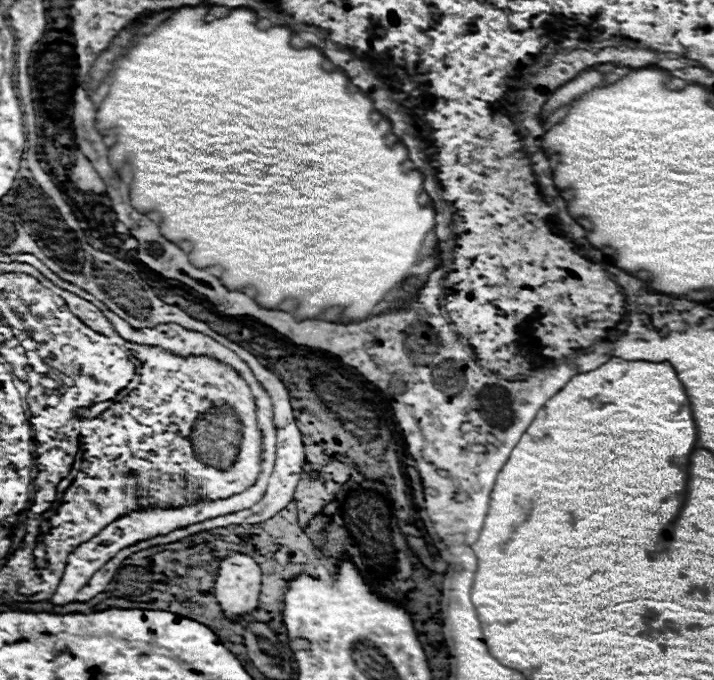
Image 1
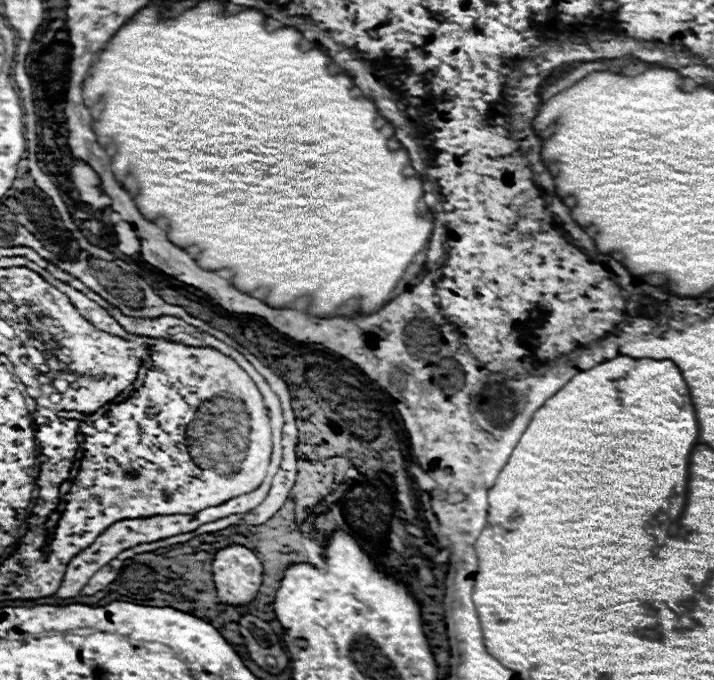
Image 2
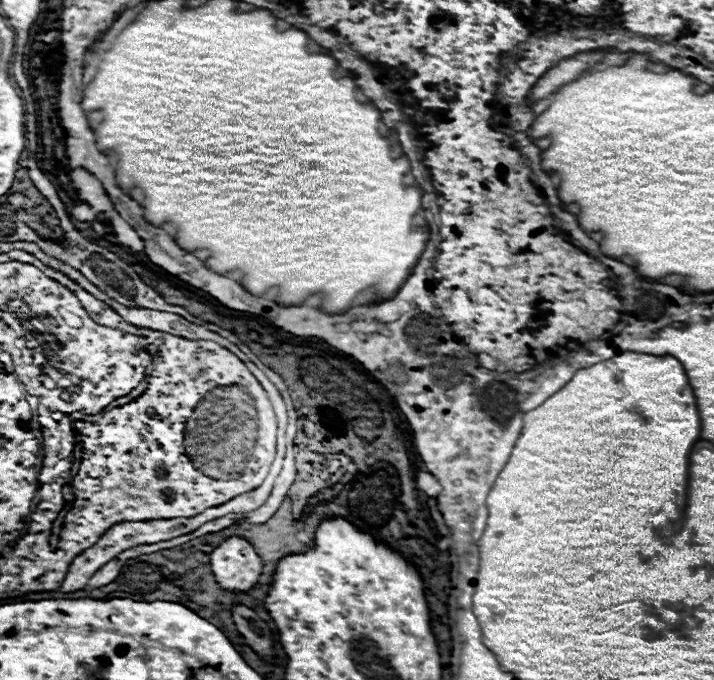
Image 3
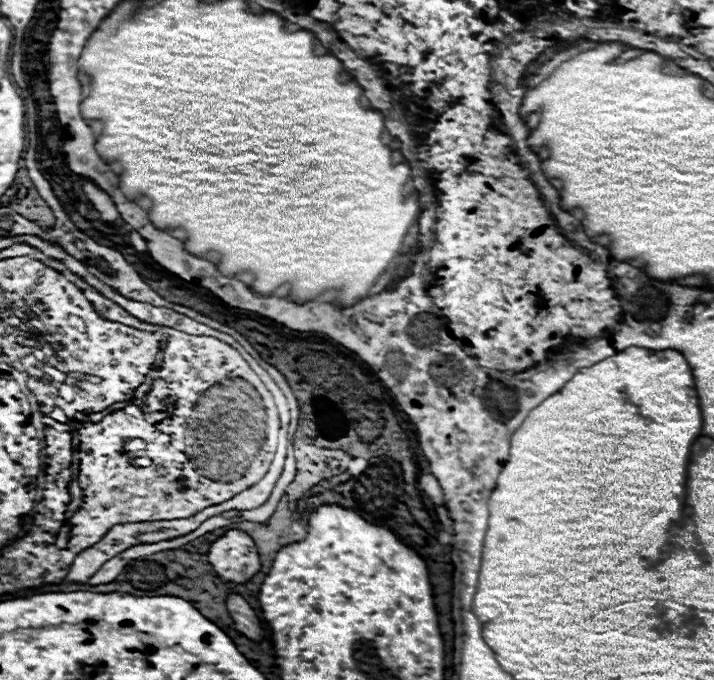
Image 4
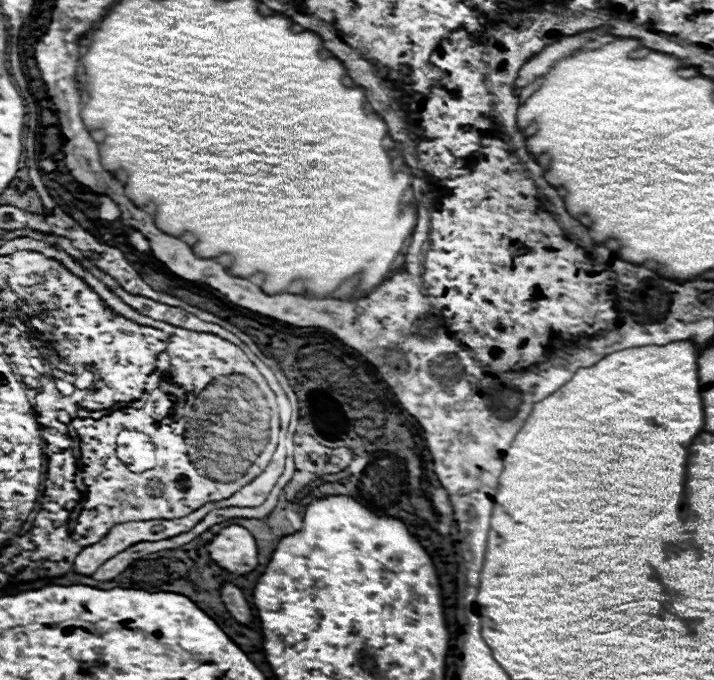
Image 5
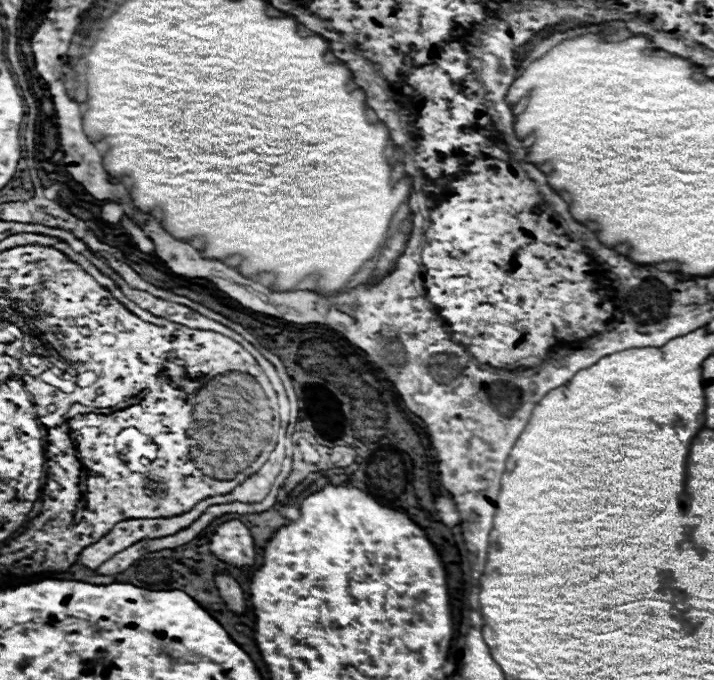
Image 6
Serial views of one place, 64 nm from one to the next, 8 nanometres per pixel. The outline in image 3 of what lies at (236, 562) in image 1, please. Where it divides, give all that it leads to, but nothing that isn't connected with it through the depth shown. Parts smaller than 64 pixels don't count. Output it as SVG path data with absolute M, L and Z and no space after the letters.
M240 536L222 540L210 552L210 566L216 582L224 590L250 590L262 574L260 556L254 546Z

